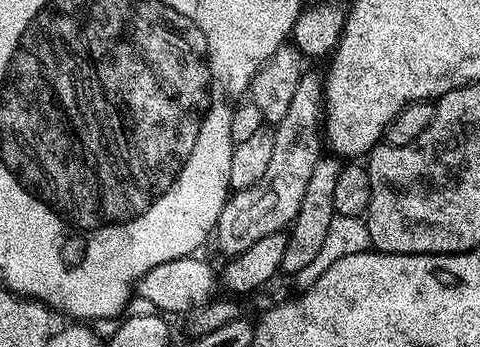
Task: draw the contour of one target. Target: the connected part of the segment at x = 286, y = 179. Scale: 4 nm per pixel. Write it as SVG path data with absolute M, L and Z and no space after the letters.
M309 70L302 71L301 81L292 95L291 106L283 120L273 128L274 146L272 147L271 162L268 163L266 176L257 184L241 191L234 191L225 201L223 210L217 219L215 240L226 252L226 257L232 258L247 250L247 246L255 246L259 238L267 238L267 234L275 234L288 229L293 220L299 214L299 206L303 202L303 194L307 191L307 181L311 179L311 173L321 161L323 155L323 117L325 115L325 90L322 77L316 76Z

